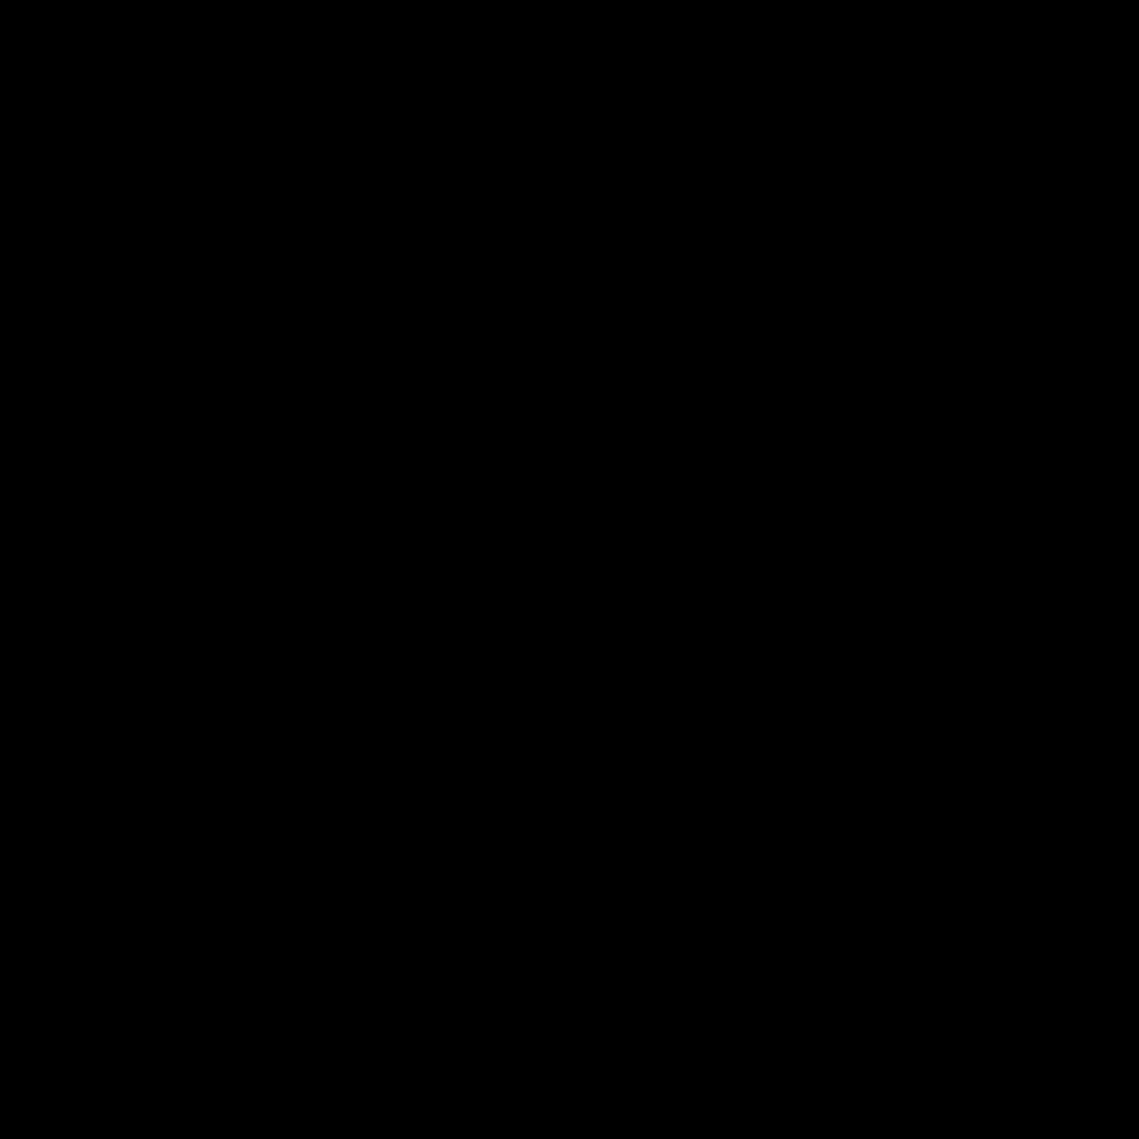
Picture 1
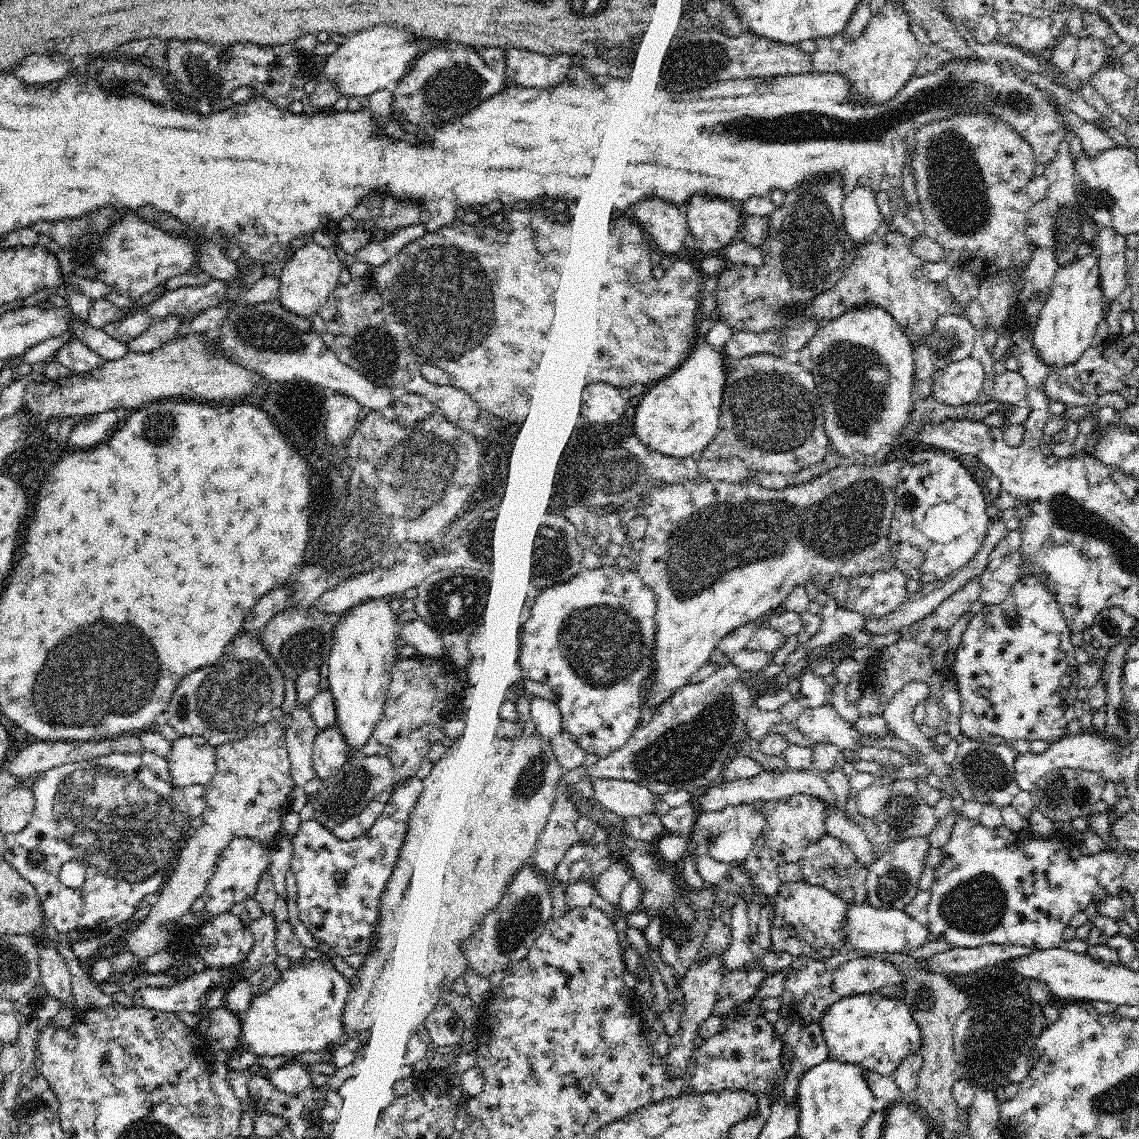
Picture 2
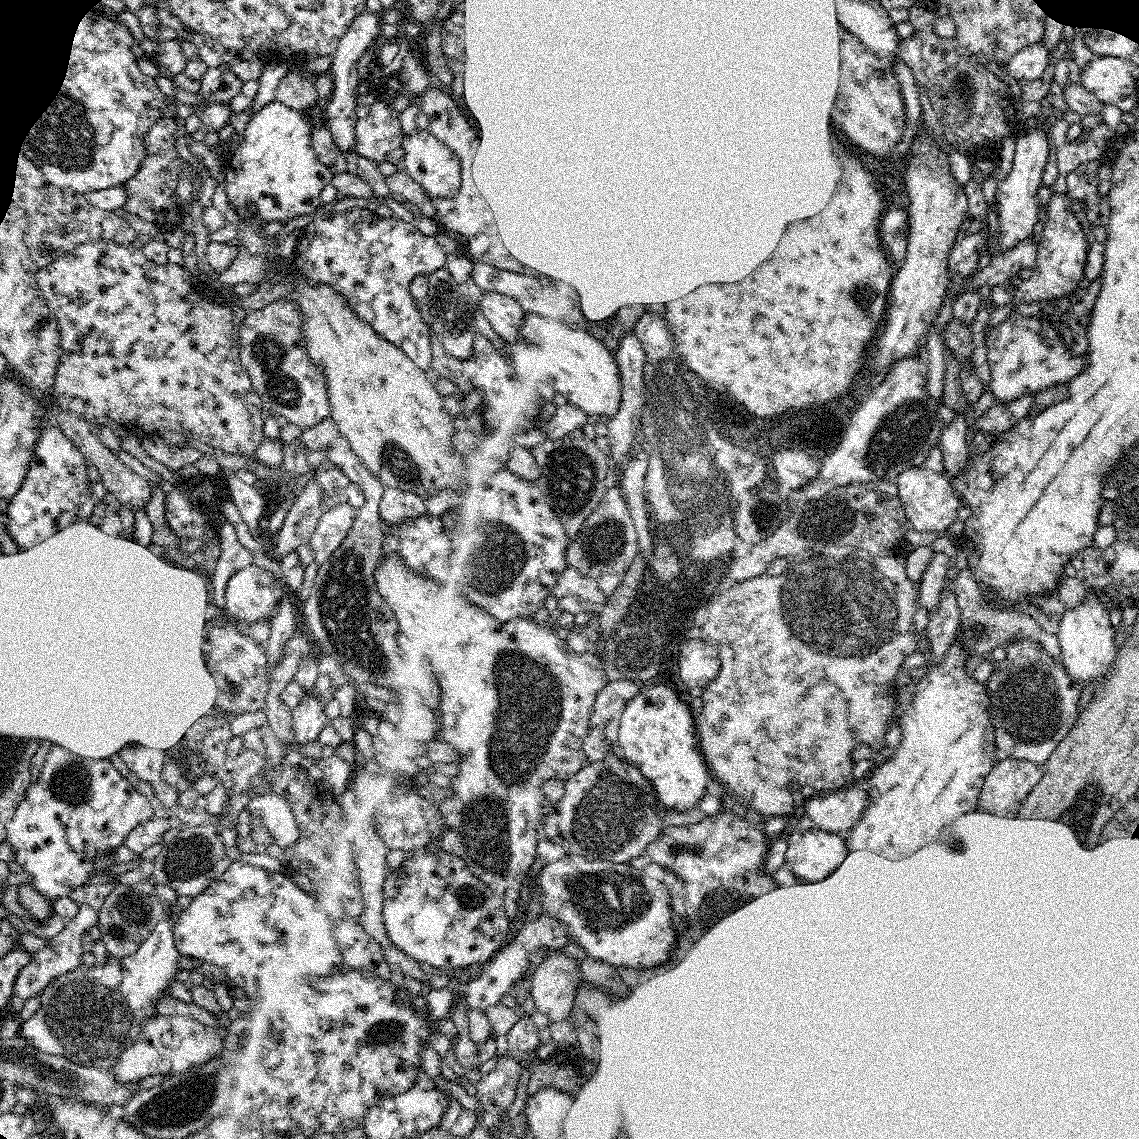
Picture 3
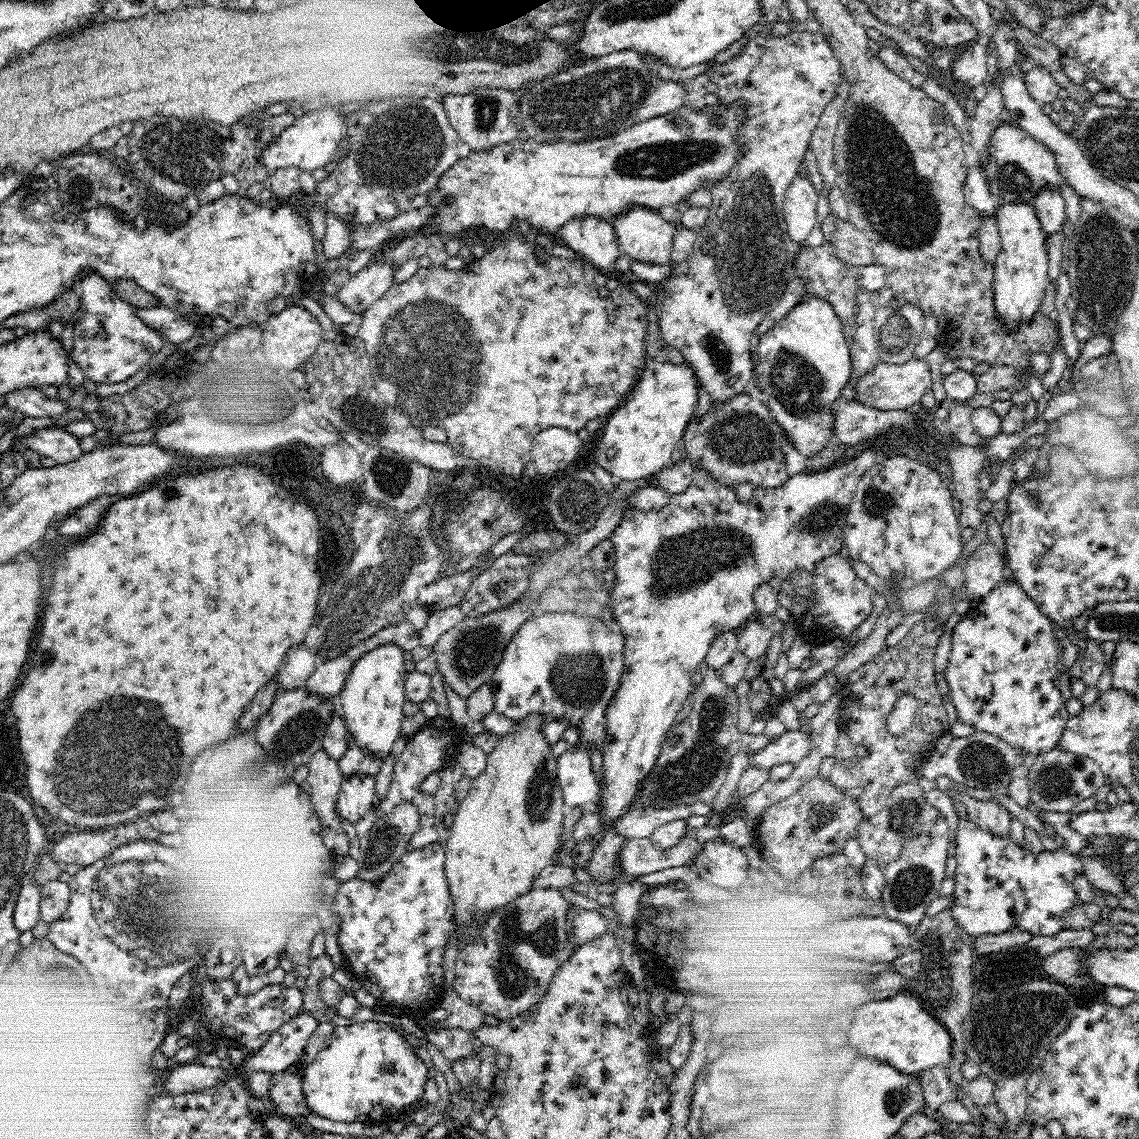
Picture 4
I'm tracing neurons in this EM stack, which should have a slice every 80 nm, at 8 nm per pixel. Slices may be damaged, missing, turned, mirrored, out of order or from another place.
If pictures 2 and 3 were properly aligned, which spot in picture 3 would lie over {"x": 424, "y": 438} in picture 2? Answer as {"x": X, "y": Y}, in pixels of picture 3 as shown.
{"x": 729, "y": 523}

